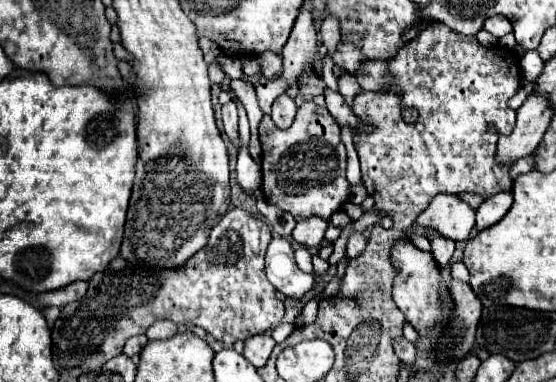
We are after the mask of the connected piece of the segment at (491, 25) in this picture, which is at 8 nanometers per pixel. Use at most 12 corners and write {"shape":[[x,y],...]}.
{"shape":[[505,16],[485,20],[485,30],[495,38],[513,32]]}

